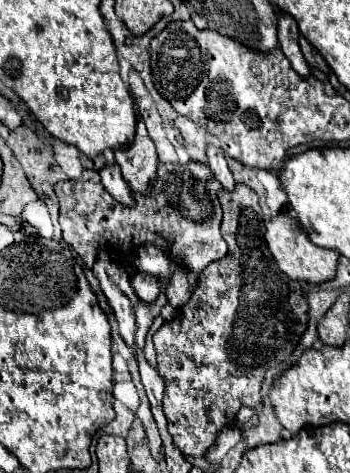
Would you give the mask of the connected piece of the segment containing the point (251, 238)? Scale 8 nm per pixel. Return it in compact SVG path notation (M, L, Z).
M237 183L233 191L219 189L217 197L223 209L221 233L229 245L229 253L221 261L203 269L191 301L181 307L171 321L165 321L153 335L157 371L165 379L163 413L169 421L169 433L175 447L179 447L189 457L203 457L215 443L217 433L235 425L235 417L243 403L247 407L263 405L261 383L267 369L287 361L293 355L309 323L309 305L303 297L301 283L291 281L285 273L279 273L279 267L275 265L271 253L267 253L265 241L261 239L263 215L257 193L243 183Z

